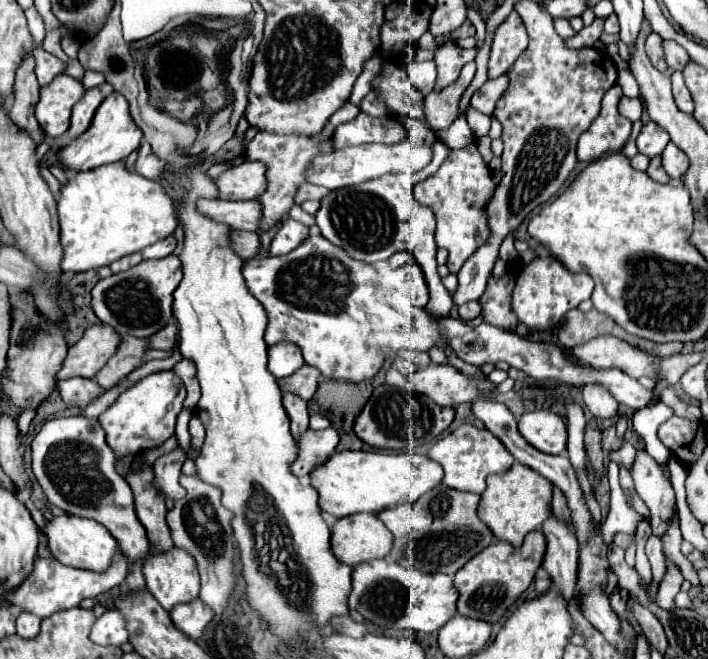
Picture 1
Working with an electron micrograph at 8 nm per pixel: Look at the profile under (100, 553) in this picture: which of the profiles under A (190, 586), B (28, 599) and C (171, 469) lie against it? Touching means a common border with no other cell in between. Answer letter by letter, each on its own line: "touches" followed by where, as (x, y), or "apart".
A: apart
B: touches (84, 568)
C: apart

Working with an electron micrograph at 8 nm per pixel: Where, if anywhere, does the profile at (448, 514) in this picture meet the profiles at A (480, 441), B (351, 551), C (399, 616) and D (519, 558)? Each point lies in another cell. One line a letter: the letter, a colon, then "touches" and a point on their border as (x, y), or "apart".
A: touches (459, 490)
B: touches (387, 530)
C: touches (420, 570)
D: touches (473, 556)

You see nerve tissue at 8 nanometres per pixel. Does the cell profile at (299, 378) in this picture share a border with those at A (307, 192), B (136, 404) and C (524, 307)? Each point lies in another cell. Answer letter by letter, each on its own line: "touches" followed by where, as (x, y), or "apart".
A: apart
B: apart
C: apart

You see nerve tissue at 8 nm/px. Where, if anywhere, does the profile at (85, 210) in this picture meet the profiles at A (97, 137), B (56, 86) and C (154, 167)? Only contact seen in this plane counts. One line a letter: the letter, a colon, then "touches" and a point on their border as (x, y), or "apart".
A: touches (98, 166)
B: apart
C: touches (145, 176)

